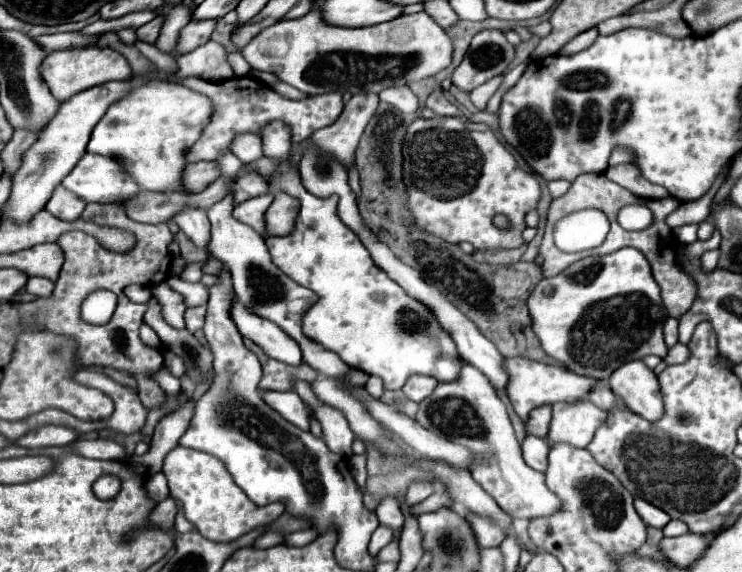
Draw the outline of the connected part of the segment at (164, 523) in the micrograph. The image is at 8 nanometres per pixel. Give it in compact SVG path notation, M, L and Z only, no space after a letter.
M167 498L167 500L163 500L163 502L159 502L153 510L151 510L151 514L149 514L149 518L159 526L159 528L163 528L163 530L171 530L171 526L173 526L173 516L175 516L175 502L173 502L173 498Z

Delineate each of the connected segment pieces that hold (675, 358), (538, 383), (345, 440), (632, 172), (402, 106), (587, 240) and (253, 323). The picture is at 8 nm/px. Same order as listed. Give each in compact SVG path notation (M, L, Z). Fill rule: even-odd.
M675 344L673 348L669 348L669 352L667 352L667 356L663 358L663 362L665 362L667 366L671 366L671 364L681 364L681 362L687 360L687 356L689 356L689 348L687 348L685 344Z
M505 360L505 364L507 364L507 372L511 376L507 396L511 398L513 408L521 416L523 422L527 420L527 416L533 408L539 408L539 406L545 406L545 404L551 406L551 404L557 404L557 402L575 404L579 400L587 400L589 392L597 384L595 380L591 380L587 376L567 372L567 368L561 368L561 366L535 364L531 360Z
M293 380L293 388L297 390L297 394L301 396L303 402L307 402L313 410L315 410L315 416L317 420L321 422L323 426L323 442L327 444L327 448L331 452L337 452L345 458L351 458L353 452L351 452L351 444L355 440L353 432L349 430L349 424L347 420L343 418L343 414L335 408L329 408L325 404L321 404L315 394L311 392L309 384L307 382L299 382L299 380Z
M629 162L629 164L619 164L619 166L611 166L605 176L613 182L617 182L619 186L631 190L633 194L637 196L643 196L643 198L667 198L669 192L663 188L663 186L657 186L653 182L649 182L637 164Z
M391 86L391 88L385 88L379 94L379 98L383 102L393 104L395 108L399 108L401 112L407 112L407 114L419 110L419 102L417 102L417 98L415 98L415 94L411 92L409 86Z
M601 210L571 212L553 228L555 246L563 252L581 252L599 246L609 232L609 220Z
M237 300L233 302L231 314L243 338L249 338L257 346L261 346L269 358L285 362L289 366L299 366L303 362L299 344L289 334L285 334L277 324L247 312L245 308L241 308Z

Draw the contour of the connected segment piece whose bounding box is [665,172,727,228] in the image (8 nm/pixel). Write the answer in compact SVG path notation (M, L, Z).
M721 172L719 176L717 176L717 180L715 180L715 184L711 186L711 190L703 196L703 198L699 198L699 200L695 200L695 202L683 202L675 212L671 212L669 216L667 216L667 226L669 228L681 228L681 226L687 226L687 224L699 224L699 222L703 222L709 214L711 214L711 202L713 202L713 196L715 196L715 192L721 188L721 184L725 182L725 172Z

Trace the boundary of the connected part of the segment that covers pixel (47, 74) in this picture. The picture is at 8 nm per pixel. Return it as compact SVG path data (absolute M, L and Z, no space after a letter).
M89 46L89 48L79 48L79 50L61 50L61 52L51 52L47 56L47 60L43 62L43 78L51 90L51 94L63 102L67 96L81 92L83 88L91 88L103 82L111 82L111 80L119 80L119 82L127 82L133 80L133 72L131 66L127 62L127 58L123 54L119 54L117 50L111 48L99 48L99 46Z

